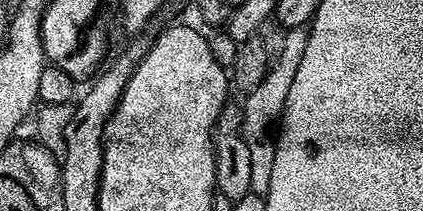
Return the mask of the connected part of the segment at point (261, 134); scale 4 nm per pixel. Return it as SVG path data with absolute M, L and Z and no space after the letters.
M290 27L284 32L285 40L281 43L281 52L276 52L269 71L262 83L252 92L244 96L243 129L247 145L251 149L251 192L263 195L269 192L271 185L271 169L275 165L279 124L285 113L287 97L291 93L291 81L295 81L295 72L299 69L299 61L303 61L303 49L307 49L308 30L305 27Z

